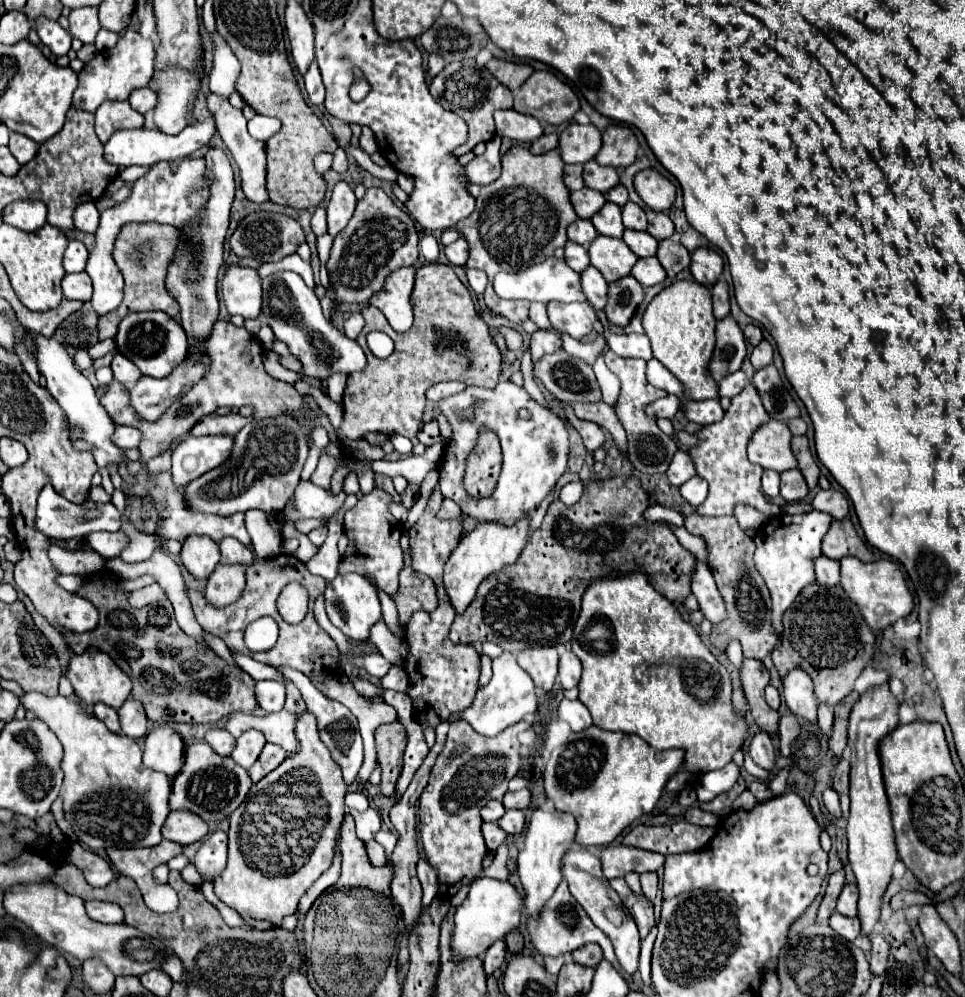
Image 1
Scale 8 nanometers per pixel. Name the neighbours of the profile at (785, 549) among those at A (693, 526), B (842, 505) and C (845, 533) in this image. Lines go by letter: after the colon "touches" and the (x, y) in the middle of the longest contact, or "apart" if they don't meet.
A: touches (766, 587)
B: touches (824, 512)
C: touches (823, 537)

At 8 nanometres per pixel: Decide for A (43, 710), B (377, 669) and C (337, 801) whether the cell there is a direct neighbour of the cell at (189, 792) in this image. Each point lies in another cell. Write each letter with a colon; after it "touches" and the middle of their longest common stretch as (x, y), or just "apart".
A: touches (169, 795)
B: apart
C: touches (241, 803)

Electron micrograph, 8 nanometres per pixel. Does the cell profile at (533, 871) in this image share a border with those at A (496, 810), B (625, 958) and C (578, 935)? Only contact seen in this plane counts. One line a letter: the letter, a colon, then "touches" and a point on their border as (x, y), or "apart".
A: apart
B: touches (562, 860)
C: touches (546, 900)

